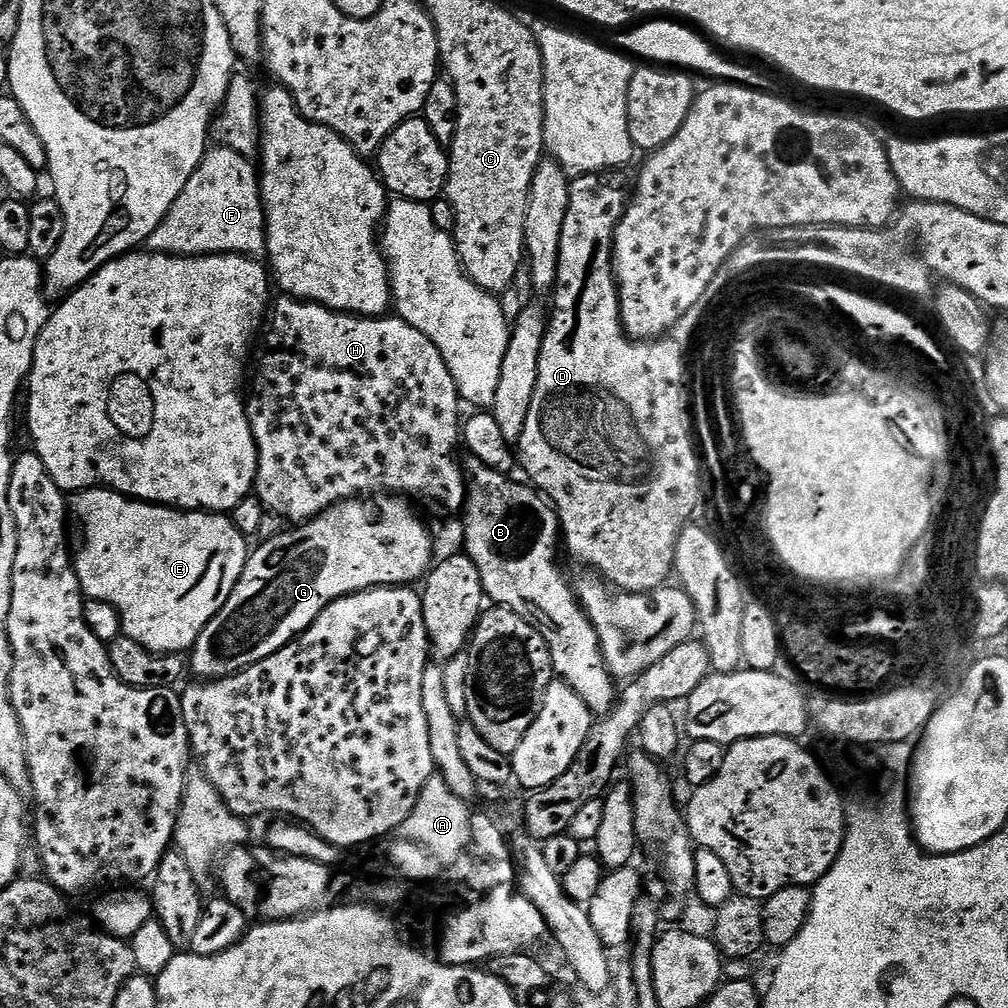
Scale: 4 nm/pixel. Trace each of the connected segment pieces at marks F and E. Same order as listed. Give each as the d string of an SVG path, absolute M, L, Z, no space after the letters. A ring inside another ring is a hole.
M209 147L200 167L190 174L190 182L182 186L176 207L150 237L153 249L167 256L218 256L235 254L260 258L266 252L264 200L258 191L258 172L248 168L249 157L229 148Z
M97 486L75 493L70 508L80 519L84 541L74 552L80 589L88 600L108 603L120 616L121 633L151 652L187 653L198 642L202 630L230 598L250 555L249 541L233 526L227 515L190 512L133 500L122 492Z

